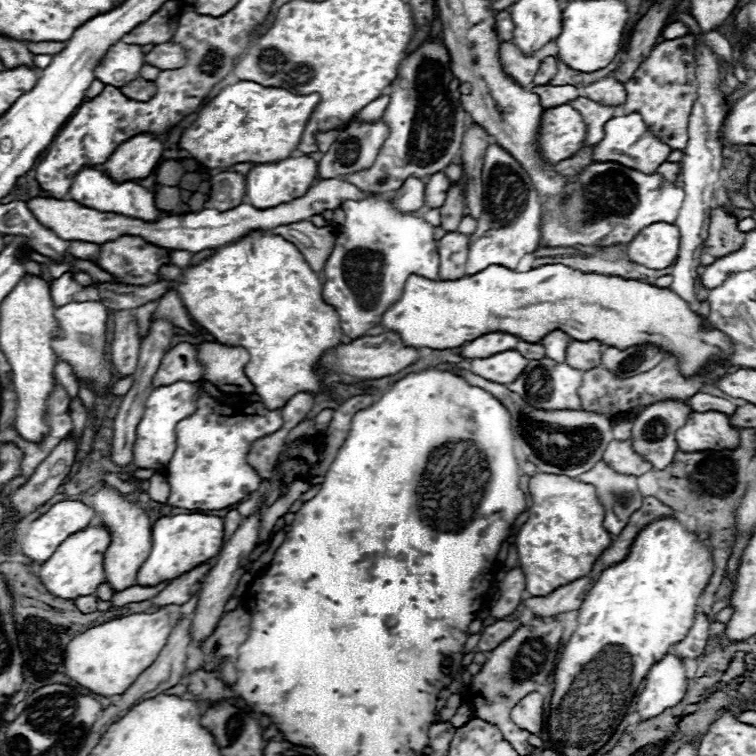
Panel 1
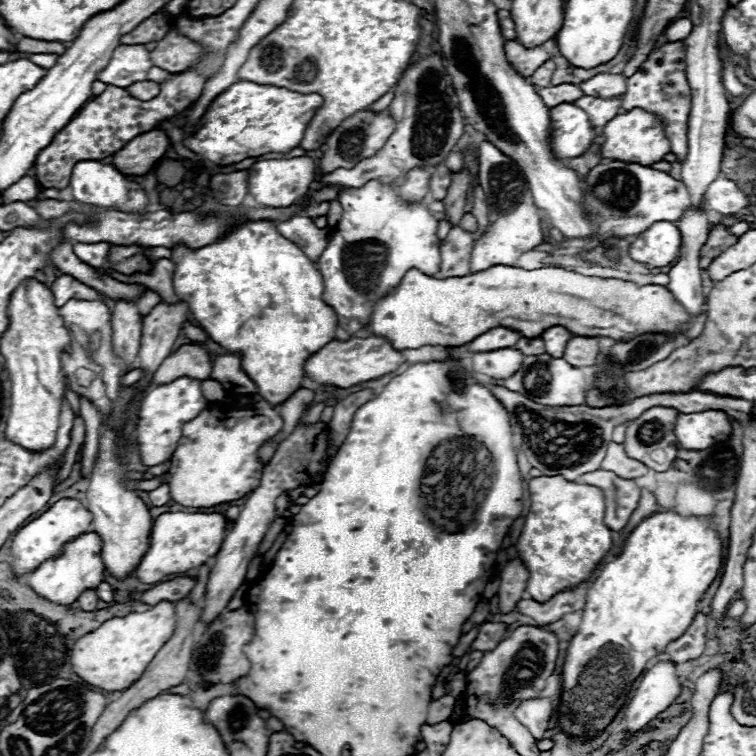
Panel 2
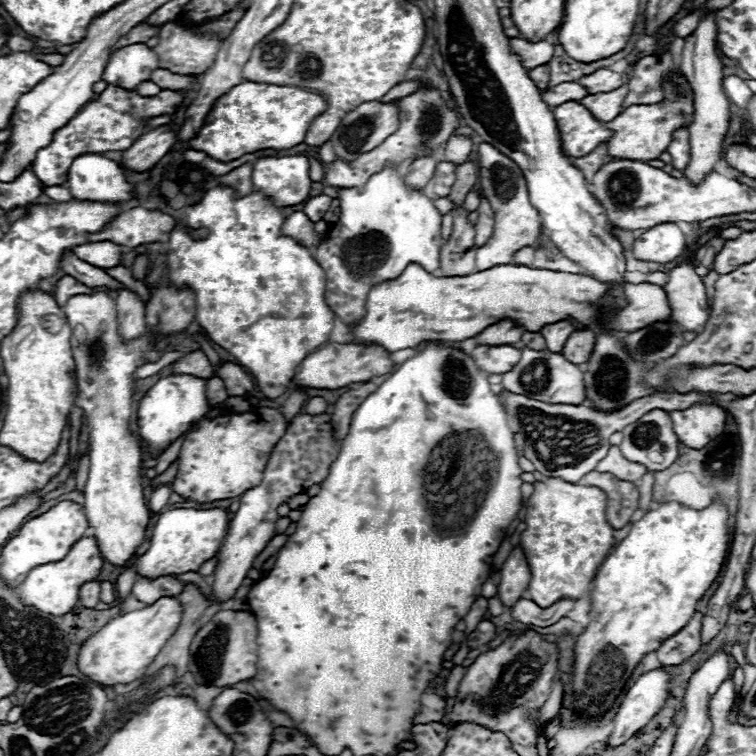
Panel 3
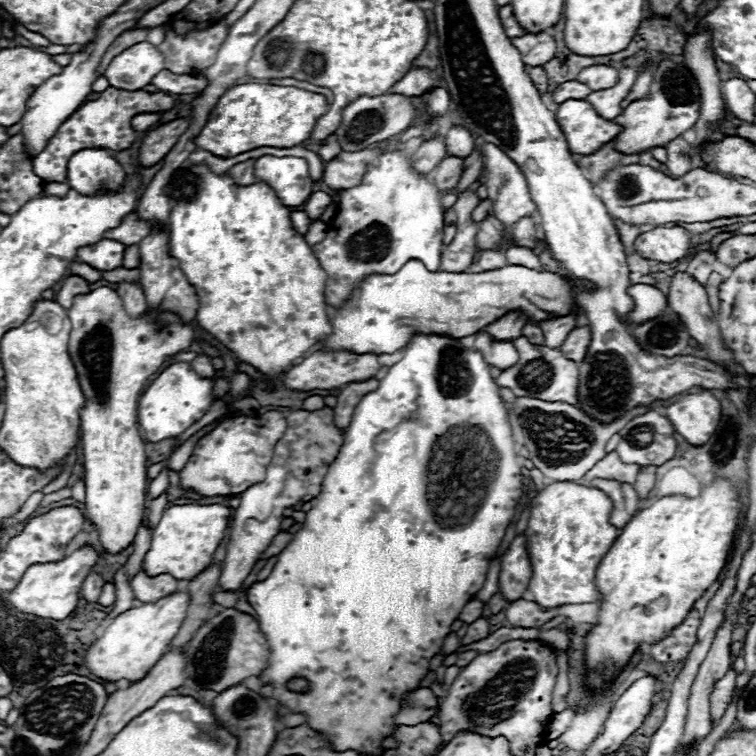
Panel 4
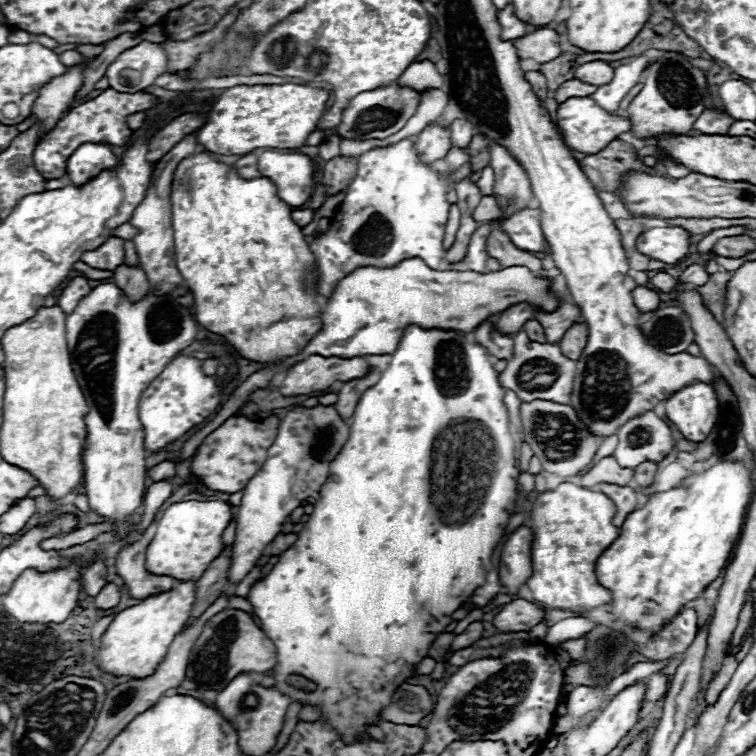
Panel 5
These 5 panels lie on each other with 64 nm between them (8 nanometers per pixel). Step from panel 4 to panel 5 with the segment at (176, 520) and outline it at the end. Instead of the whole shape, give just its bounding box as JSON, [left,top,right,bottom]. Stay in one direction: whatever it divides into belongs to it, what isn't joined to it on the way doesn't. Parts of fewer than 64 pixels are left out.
[146,500,232,580]

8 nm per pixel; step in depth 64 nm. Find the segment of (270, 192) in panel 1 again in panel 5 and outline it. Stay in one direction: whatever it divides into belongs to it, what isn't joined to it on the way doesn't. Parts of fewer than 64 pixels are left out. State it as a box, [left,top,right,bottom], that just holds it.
[258,152,312,206]

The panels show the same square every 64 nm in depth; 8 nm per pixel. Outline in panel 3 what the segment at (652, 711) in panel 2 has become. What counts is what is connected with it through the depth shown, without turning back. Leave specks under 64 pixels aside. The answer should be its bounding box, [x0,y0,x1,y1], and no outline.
[610,668,670,746]

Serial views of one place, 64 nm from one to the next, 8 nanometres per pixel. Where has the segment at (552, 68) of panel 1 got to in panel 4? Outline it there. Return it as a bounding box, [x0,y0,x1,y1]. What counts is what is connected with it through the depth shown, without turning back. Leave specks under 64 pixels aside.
[528,66,548,94]

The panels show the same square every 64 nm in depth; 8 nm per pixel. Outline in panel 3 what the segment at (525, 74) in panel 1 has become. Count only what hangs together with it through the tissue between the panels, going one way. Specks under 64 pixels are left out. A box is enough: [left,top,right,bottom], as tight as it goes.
[510,38,554,70]

